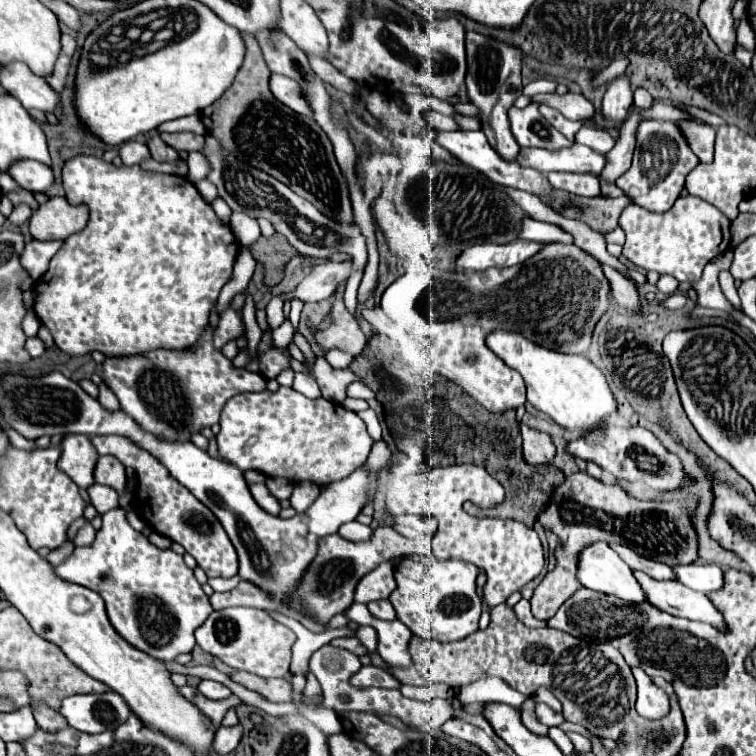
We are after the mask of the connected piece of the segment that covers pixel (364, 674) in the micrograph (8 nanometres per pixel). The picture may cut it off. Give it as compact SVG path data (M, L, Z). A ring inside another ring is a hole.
M362 667L358 673L354 673L350 677L350 683L354 683L354 687L392 687L392 689L398 689L400 687L400 681L396 681L390 673L386 673L384 669L380 667Z

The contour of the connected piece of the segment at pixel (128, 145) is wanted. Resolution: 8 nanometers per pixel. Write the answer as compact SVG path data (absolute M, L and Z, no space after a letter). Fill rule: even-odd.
M138 141L122 143L120 157L122 157L124 165L136 165L136 163L142 163L146 159L152 159L148 145L146 143L138 143Z

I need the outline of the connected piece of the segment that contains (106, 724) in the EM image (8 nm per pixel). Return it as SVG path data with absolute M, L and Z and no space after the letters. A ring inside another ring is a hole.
M114 691L92 695L70 695L64 699L60 713L68 725L84 733L114 731L130 717L128 703Z

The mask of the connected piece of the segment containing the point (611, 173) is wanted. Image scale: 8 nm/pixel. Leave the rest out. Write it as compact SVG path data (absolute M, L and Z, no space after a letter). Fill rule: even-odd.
M632 115L622 131L620 131L620 137L614 145L614 149L610 149L606 153L606 167L602 169L602 181L608 181L608 183L614 183L622 173L626 173L630 169L630 163L632 163L632 151L634 151L634 133L636 133L636 125L638 121L644 119L642 115Z

